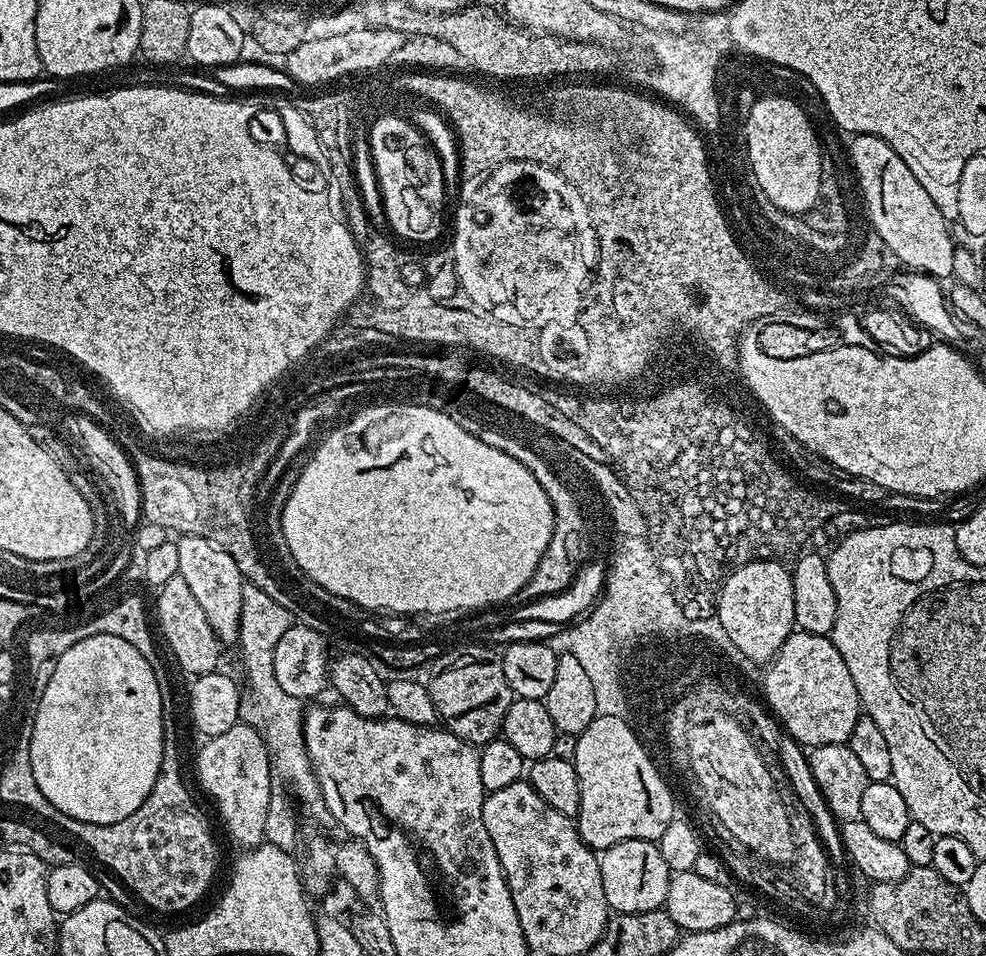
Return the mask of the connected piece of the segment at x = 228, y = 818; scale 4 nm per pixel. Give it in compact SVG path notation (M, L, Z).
M237 722L230 730L226 730L226 734L218 734L217 736L205 739L203 743L204 745L201 746L200 753L196 756L196 776L200 779L201 786L208 791L209 798L216 803L216 808L220 811L220 816L224 819L224 824L228 827L229 834L241 844L241 849L244 850L251 850L255 848L257 844L265 843L264 831L266 830L266 814L274 799L274 793L272 793L272 776L274 780L274 769L268 759L268 748L264 744L264 737L260 736L258 730L254 730L250 725Z

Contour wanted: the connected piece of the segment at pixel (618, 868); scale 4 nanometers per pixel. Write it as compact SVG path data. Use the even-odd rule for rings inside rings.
M627 840L603 849L599 853L600 869L602 870L602 890L606 890L606 902L613 913L621 912L655 912L663 909L668 883L673 873L669 872L659 847L650 840Z

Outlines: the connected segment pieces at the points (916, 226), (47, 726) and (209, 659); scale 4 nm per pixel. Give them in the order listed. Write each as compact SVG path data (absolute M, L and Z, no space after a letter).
M853 135L848 144L848 156L852 159L852 168L856 171L856 180L860 183L860 192L864 195L864 204L868 207L867 219L870 221L871 228L881 235L882 241L890 246L890 250L897 255L899 263L909 269L920 273L928 273L935 278L942 276L951 277L954 273L954 254L957 245L952 244L952 232L950 222L934 206L934 198L926 194L922 182L910 174L910 166L898 158L898 154L882 138L877 136Z
M108 633L94 634L93 637L83 638L82 641L77 642L76 645L56 658L56 662L57 666L54 669L54 674L50 677L50 682L46 687L39 689L40 701L35 701L34 704L36 716L33 717L33 734L29 744L30 766L34 770L34 782L38 782L38 790L42 790L42 794L48 799L50 806L62 810L62 814L66 814L70 818L80 820L82 823L114 824L120 822L122 818L133 814L134 810L146 801L163 766L163 706L154 670L134 646L130 646L125 639L116 638Z
M176 575L160 586L155 594L157 596L154 620L156 624L160 623L160 632L164 635L177 666L182 671L189 672L189 677L192 678L217 671L216 659L219 658L222 648L212 632L212 627L206 622L206 614L202 614L202 606L198 606L194 594L190 594L190 586L186 586L180 575Z

